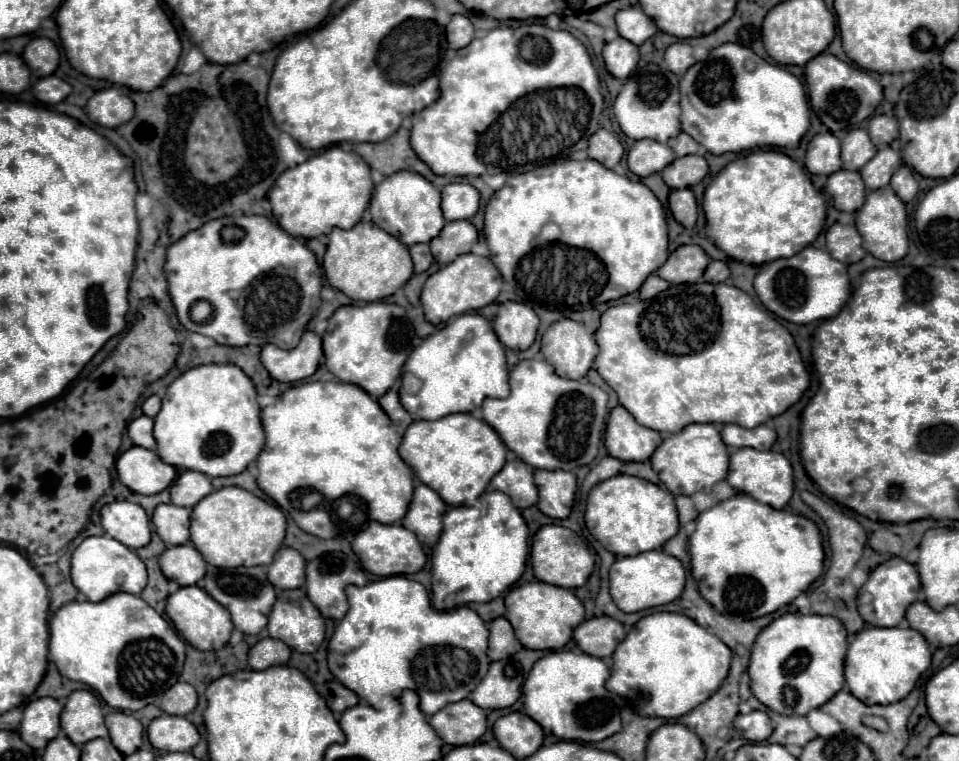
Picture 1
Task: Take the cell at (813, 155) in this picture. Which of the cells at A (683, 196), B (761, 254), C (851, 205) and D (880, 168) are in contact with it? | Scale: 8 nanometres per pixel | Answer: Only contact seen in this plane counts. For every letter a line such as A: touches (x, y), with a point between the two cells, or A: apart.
A: apart
B: touches (806, 170)
C: touches (834, 172)
D: apart

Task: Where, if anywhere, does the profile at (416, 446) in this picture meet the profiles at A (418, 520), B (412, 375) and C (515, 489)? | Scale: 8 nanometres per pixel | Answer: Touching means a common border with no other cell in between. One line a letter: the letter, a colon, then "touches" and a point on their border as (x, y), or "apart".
A: touches (434, 490)
B: touches (443, 416)
C: touches (495, 474)

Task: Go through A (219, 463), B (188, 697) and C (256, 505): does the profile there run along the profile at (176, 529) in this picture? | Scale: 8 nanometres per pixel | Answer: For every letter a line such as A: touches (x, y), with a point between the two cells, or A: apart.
A: apart
B: apart
C: touches (189, 524)

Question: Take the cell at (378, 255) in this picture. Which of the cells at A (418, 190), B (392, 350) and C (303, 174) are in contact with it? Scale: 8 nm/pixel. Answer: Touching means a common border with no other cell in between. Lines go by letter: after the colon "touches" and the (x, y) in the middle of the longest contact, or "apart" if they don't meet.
A: touches (388, 233)
B: touches (368, 302)
C: touches (343, 228)

